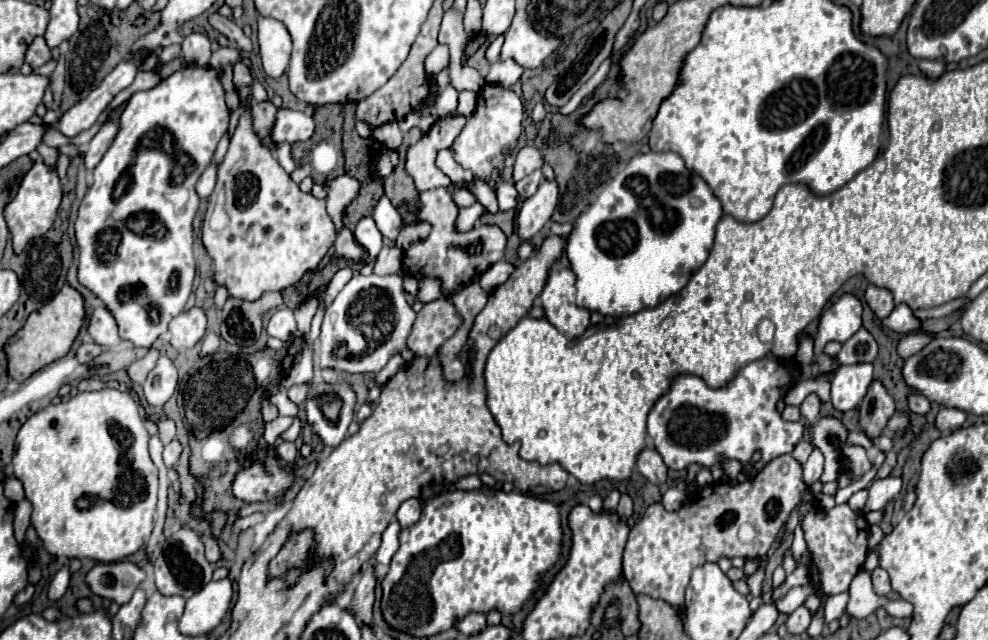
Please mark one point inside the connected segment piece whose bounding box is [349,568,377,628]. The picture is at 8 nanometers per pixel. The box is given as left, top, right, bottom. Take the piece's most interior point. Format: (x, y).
(360, 607)

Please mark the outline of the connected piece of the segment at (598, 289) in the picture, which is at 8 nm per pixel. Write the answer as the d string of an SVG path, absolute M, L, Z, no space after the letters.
M647 152L647 154L637 154L635 158L631 158L631 162L625 166L625 170L621 170L603 190L601 194L597 196L595 204L579 216L579 220L575 222L575 228L569 236L569 242L567 242L567 258L571 262L571 268L577 276L577 306L579 308L587 308L591 312L599 312L603 316L629 316L629 314L635 314L643 308L653 308L657 304L661 304L663 300L671 298L673 294L677 294L689 280L689 276L705 264L707 256L709 256L709 250L713 246L713 238L715 238L715 226L717 222L723 218L723 208L721 208L721 202L719 198L713 194L713 190L709 188L709 184L693 170L689 170L683 162L683 158L675 152Z

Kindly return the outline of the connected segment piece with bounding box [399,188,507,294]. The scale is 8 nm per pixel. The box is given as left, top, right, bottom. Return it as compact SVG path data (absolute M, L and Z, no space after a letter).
M437 188L437 190L427 190L419 198L419 210L417 214L411 214L407 206L399 208L401 216L407 224L411 222L429 222L433 226L431 234L427 236L425 242L413 244L405 256L403 256L403 270L409 276L437 276L443 280L445 294L453 294L463 290L467 284L479 280L479 276L489 268L489 264L495 264L503 258L505 246L507 246L507 236L499 226L475 226L473 230L459 234L455 230L455 218L457 218L457 206L449 194L447 188Z

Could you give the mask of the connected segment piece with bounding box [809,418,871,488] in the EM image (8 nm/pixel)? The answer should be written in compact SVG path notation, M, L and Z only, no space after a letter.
M819 418L811 428L809 428L811 436L813 436L813 444L823 452L825 456L825 466L823 466L823 474L821 474L821 482L831 482L837 480L839 488L855 482L857 478L861 478L869 468L869 456L861 446L847 446L847 428L841 424L841 420L837 418Z

